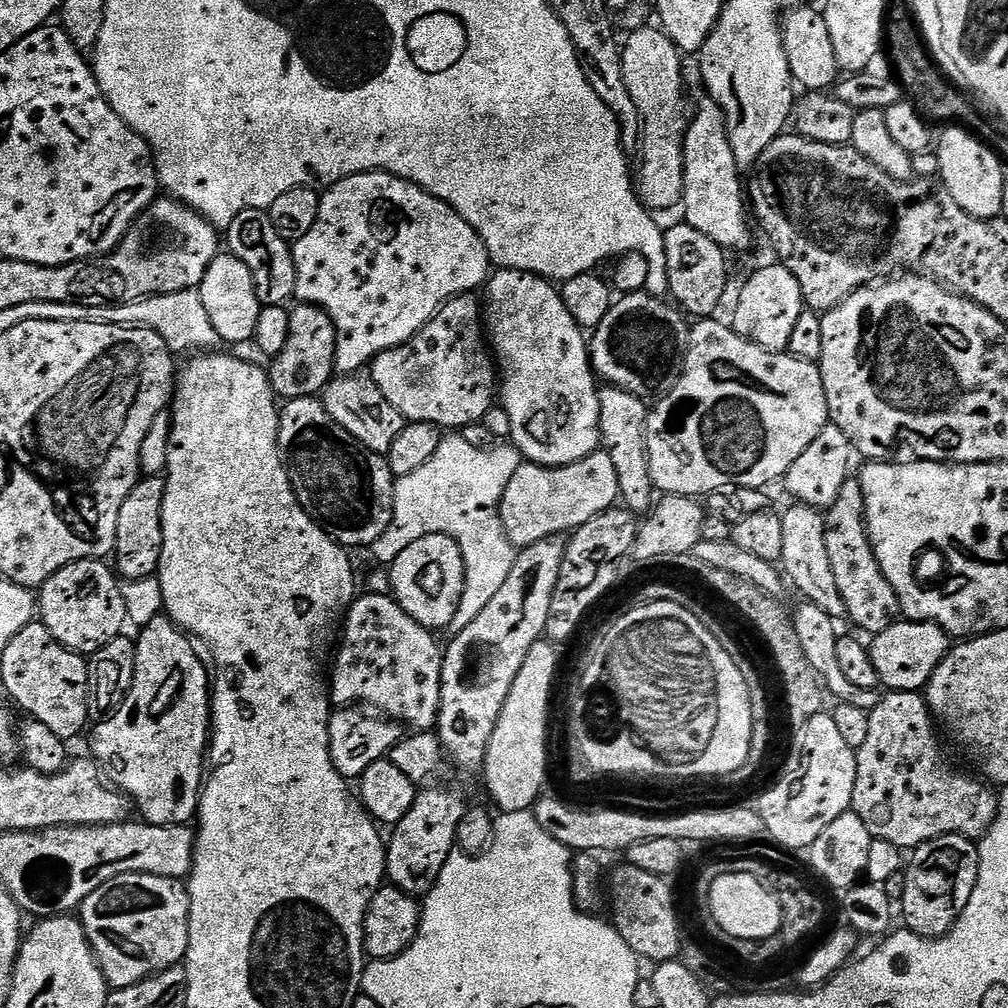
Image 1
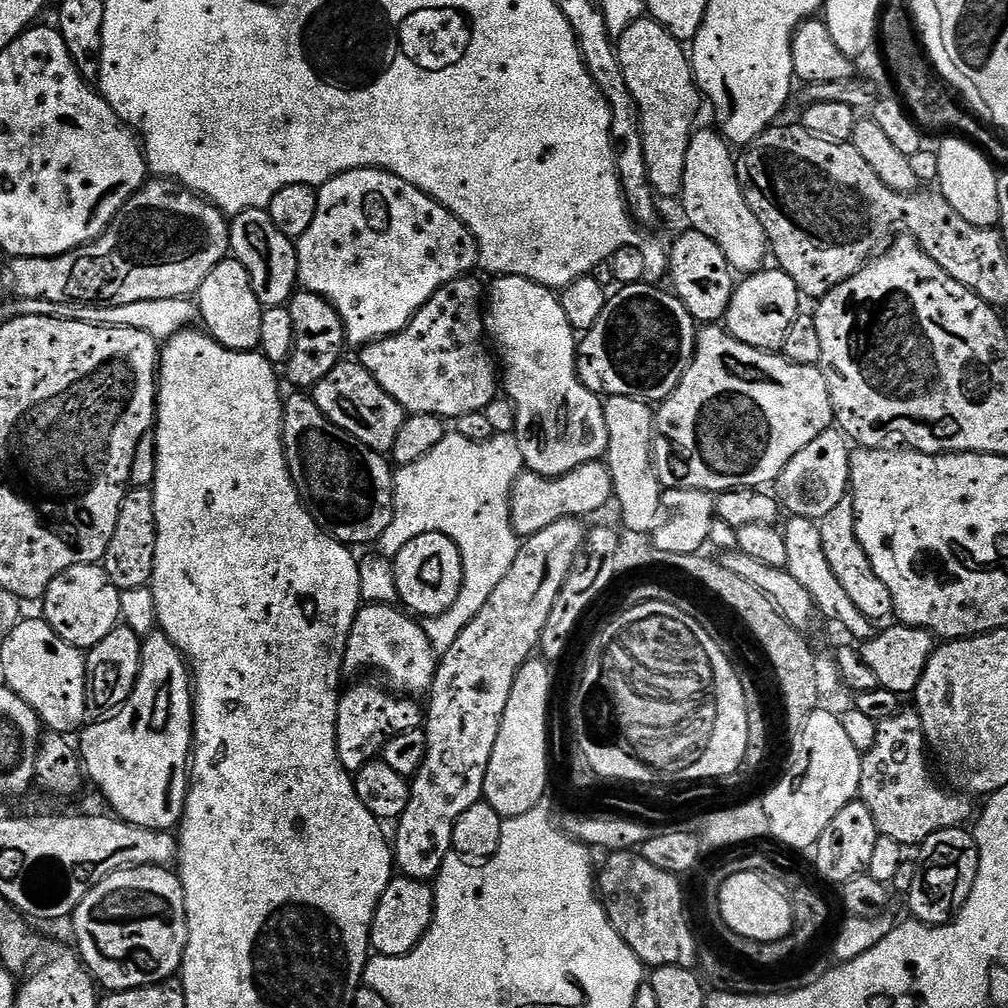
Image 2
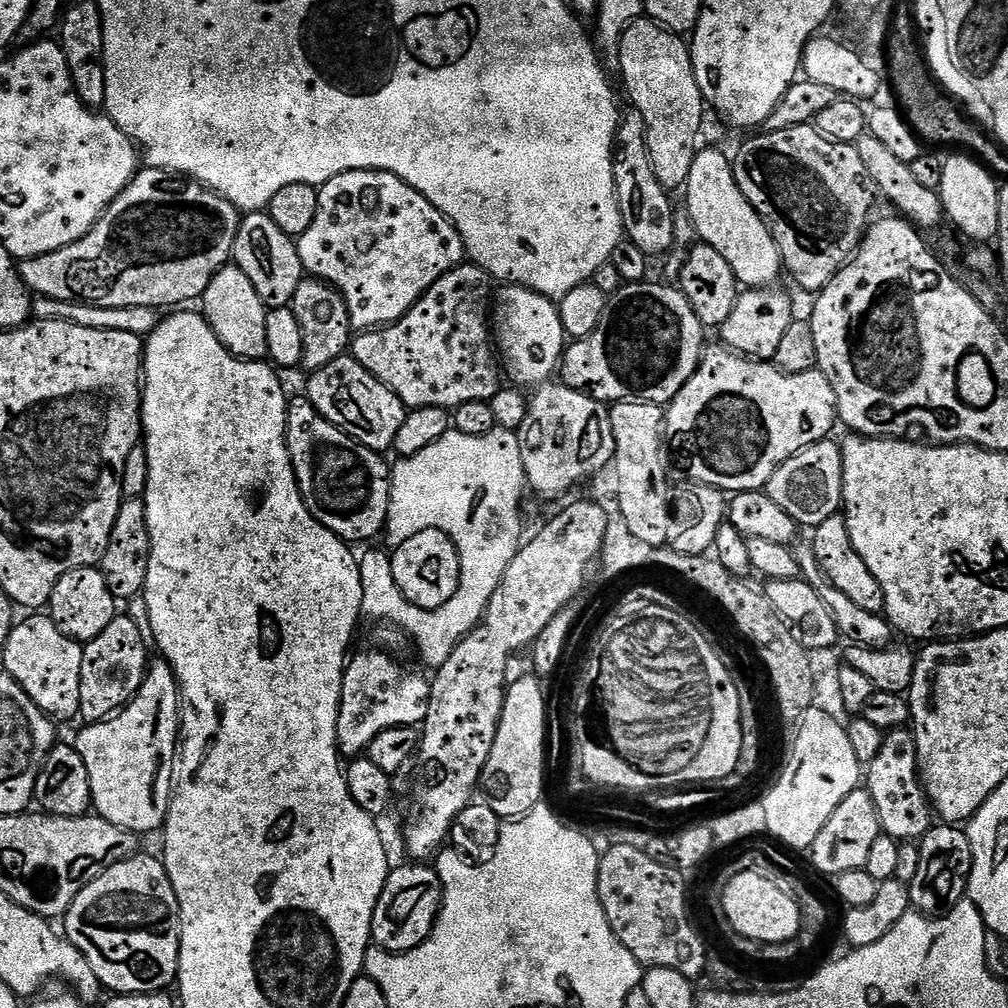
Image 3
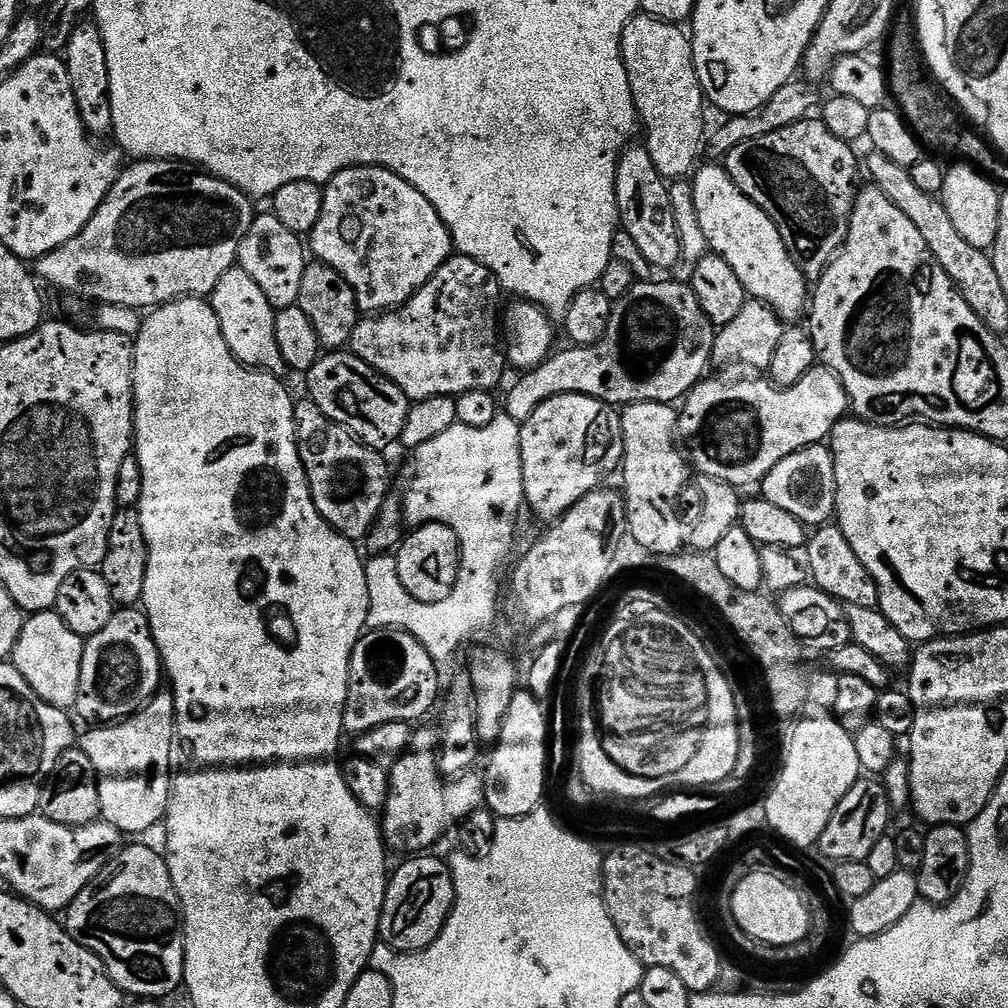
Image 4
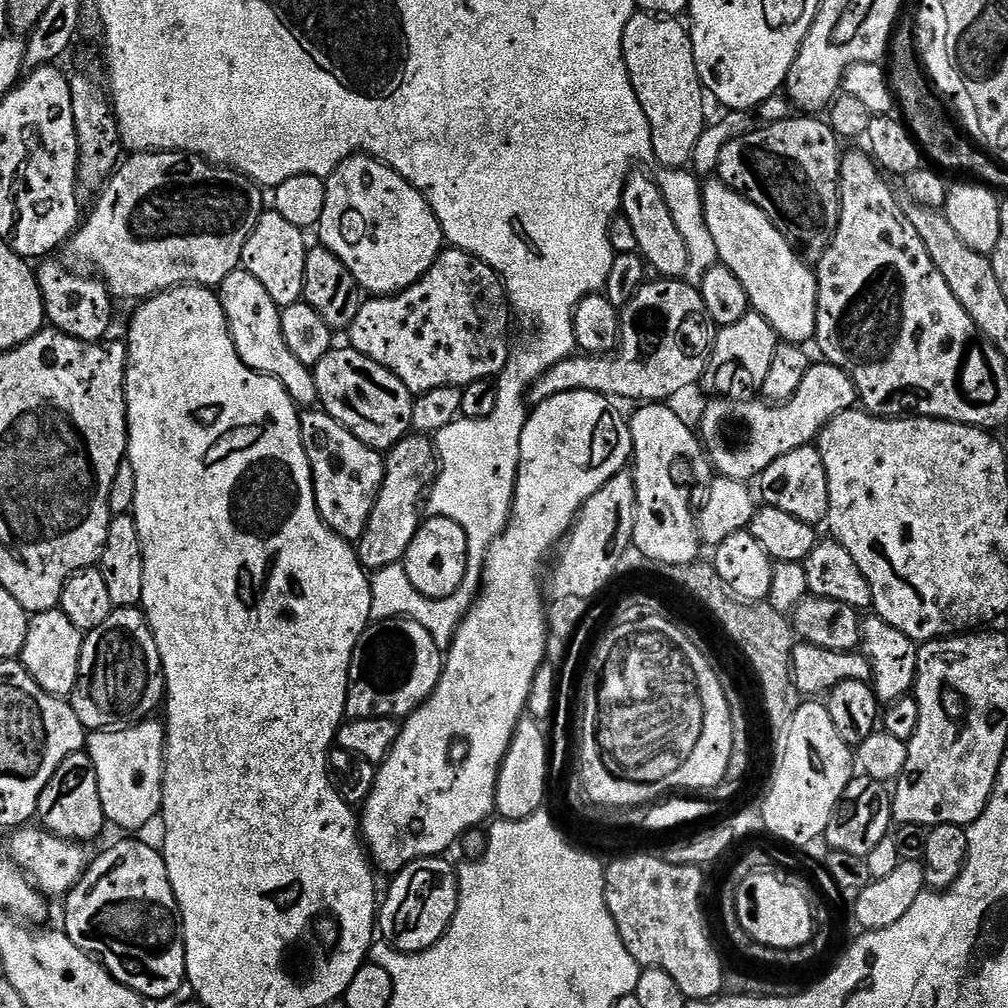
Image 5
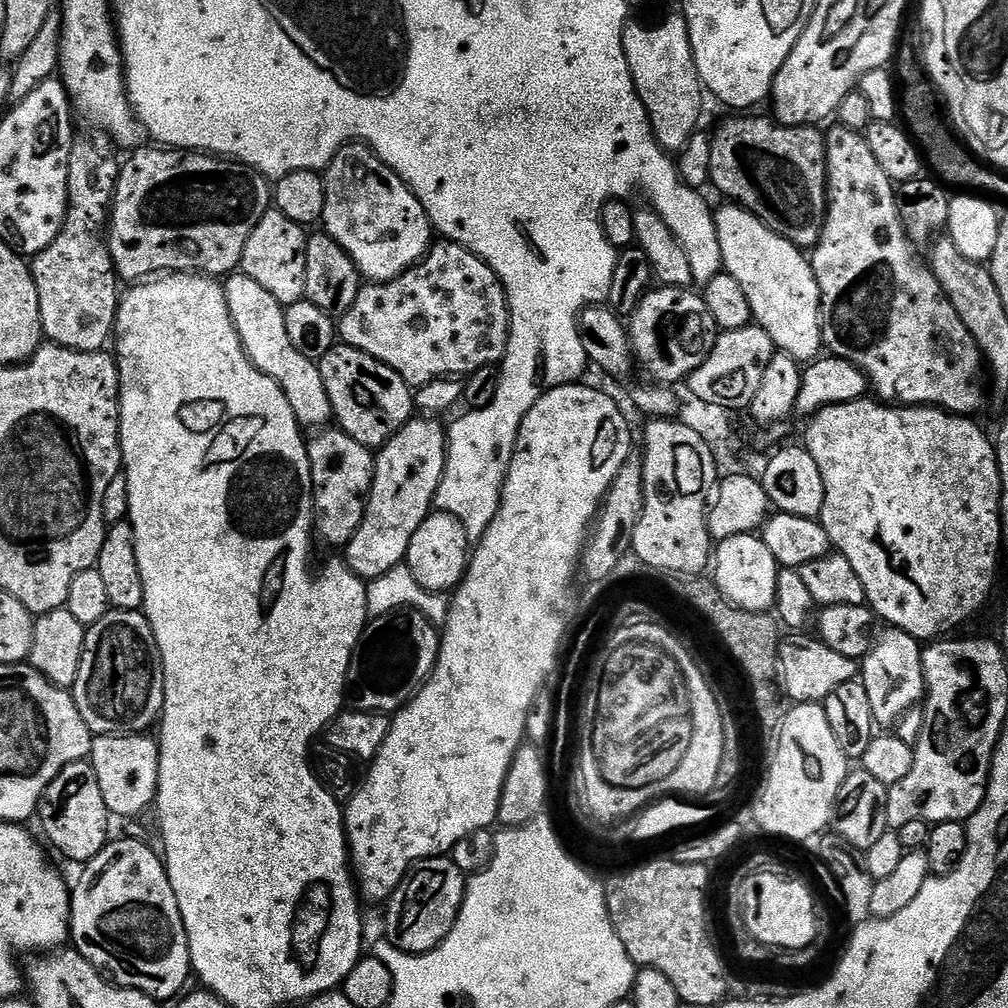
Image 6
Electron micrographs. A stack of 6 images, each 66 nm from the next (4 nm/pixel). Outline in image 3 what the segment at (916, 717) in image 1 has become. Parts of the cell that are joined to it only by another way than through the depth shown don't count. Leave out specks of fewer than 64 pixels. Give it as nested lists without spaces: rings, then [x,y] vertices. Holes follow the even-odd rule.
[[[907,727],[893,728],[885,735],[878,758],[866,765],[866,787],[870,798],[874,798],[883,835],[892,836],[897,842],[916,842],[933,827],[932,805],[920,784],[920,770],[916,766],[916,740]]]

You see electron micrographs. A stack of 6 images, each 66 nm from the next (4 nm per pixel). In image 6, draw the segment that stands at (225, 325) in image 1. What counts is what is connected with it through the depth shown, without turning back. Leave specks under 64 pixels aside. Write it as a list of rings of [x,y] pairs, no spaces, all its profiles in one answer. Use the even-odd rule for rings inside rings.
[[[243,274],[229,275],[223,285],[232,321],[246,354],[252,359],[252,365],[278,382],[286,394],[286,402],[290,402],[290,410],[294,410],[296,421],[301,426],[308,430],[323,429],[333,419],[330,394],[326,390],[326,382],[322,382],[319,363],[306,358],[306,354],[302,354],[294,342],[290,342],[284,317],[285,305],[279,304],[270,290],[258,286],[254,278]]]

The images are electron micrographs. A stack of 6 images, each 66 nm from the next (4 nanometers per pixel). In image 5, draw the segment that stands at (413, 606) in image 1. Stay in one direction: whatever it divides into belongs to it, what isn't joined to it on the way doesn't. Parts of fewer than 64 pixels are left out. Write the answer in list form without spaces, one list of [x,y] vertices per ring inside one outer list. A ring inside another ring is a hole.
[[[428,516],[414,534],[414,542],[410,542],[402,563],[414,588],[426,598],[434,600],[454,594],[462,586],[468,569],[466,530],[445,516]]]

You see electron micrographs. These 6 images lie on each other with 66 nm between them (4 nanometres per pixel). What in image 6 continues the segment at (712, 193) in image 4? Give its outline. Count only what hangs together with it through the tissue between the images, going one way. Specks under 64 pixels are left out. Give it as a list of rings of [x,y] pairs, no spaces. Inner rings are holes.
[[[735,202],[725,203],[725,208],[717,207],[714,215],[718,230],[718,243],[722,246],[724,271],[729,272],[742,286],[750,302],[753,321],[770,334],[773,345],[779,351],[790,354],[795,360],[811,362],[821,355],[824,329],[820,323],[820,287],[812,269],[809,257],[785,236],[779,236],[753,212],[748,212]]]

